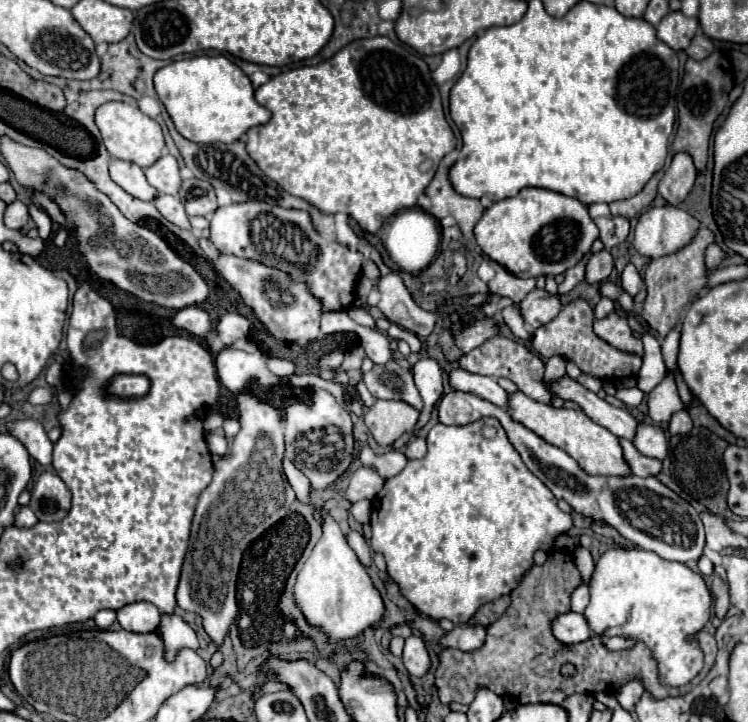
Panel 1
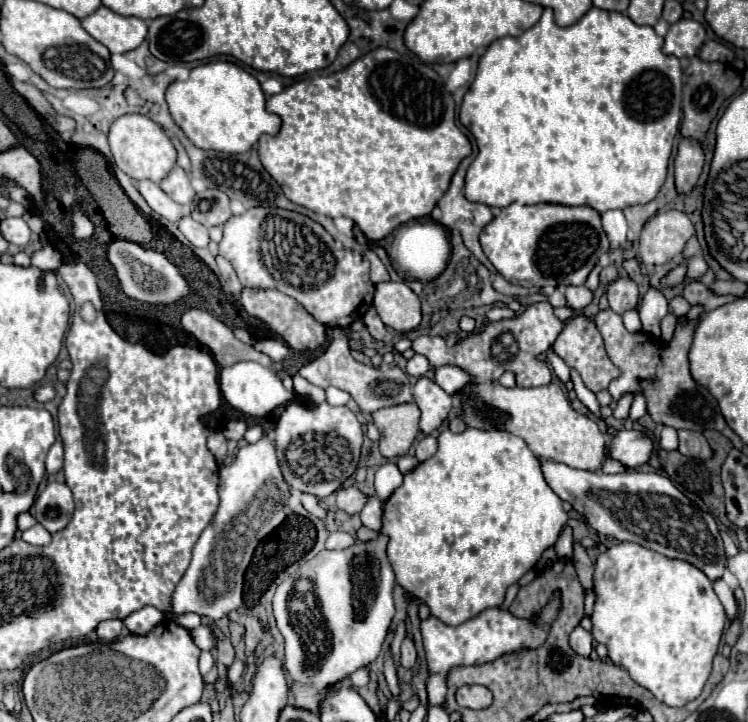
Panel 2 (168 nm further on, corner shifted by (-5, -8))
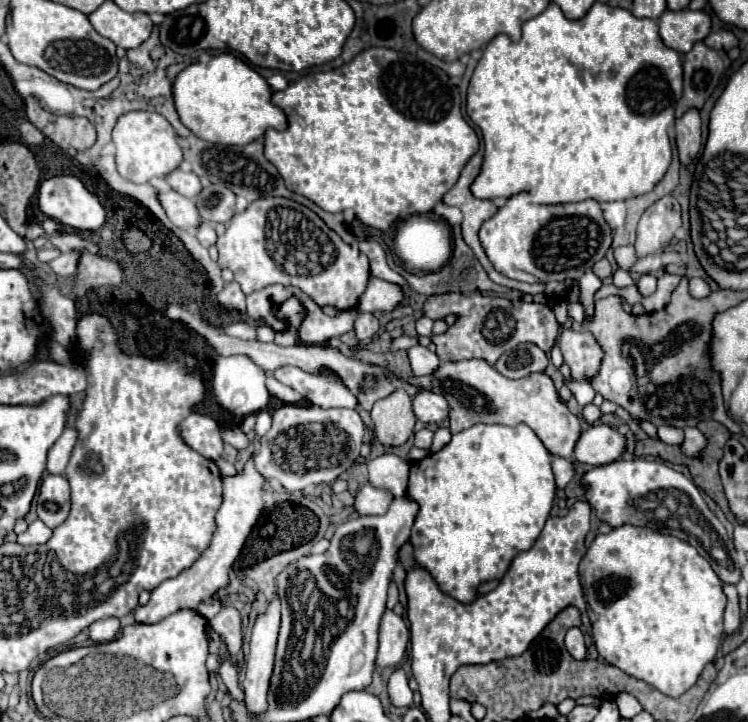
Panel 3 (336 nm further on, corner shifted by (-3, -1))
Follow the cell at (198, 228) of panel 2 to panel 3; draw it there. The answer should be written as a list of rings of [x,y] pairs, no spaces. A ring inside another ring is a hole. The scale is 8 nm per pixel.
[[[208,221],[200,223],[200,227],[196,231],[196,237],[204,247],[210,247],[212,243],[216,243],[216,233],[214,233],[214,229],[212,229],[212,225]]]

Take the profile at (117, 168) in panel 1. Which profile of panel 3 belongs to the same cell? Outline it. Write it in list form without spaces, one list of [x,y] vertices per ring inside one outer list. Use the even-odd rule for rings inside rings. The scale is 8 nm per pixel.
[[[158,191],[158,201],[162,203],[168,219],[180,227],[180,229],[190,229],[194,231],[200,223],[198,209],[192,199],[186,199],[178,195],[176,191]]]

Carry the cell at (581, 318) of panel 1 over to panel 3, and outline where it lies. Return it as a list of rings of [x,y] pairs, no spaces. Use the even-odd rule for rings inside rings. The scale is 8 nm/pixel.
[[[562,329],[558,337],[558,347],[572,371],[574,381],[590,381],[598,373],[604,351],[590,331]]]

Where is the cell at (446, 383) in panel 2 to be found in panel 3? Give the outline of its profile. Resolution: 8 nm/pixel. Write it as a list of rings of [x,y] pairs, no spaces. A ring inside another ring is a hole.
[[[422,345],[408,349],[408,357],[412,363],[414,375],[430,375],[430,371],[438,371],[438,367],[440,367],[438,355]]]

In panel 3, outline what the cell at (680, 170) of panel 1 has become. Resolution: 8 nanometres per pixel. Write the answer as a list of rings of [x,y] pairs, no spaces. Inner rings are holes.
[[[696,109],[688,111],[682,119],[676,119],[676,147],[682,165],[690,165],[696,159],[702,147],[700,115]]]

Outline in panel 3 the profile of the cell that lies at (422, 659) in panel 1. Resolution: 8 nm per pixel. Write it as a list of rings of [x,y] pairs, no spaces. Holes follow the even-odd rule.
[[[386,609],[380,621],[380,647],[376,655],[376,667],[396,667],[406,653],[408,641],[410,631],[402,621],[402,617]]]

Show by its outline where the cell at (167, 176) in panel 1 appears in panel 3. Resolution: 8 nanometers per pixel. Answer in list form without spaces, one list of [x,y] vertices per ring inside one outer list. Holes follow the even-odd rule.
[[[176,169],[176,171],[172,171],[172,173],[166,177],[166,181],[170,183],[170,187],[172,187],[174,191],[178,191],[180,195],[184,195],[184,197],[188,197],[188,199],[196,197],[196,195],[200,193],[200,189],[202,189],[198,175],[194,175],[192,171]]]

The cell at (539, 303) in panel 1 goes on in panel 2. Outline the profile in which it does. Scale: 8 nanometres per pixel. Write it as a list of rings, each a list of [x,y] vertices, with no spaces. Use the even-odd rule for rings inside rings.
[[[538,302],[538,304],[530,304],[520,316],[516,318],[508,318],[508,320],[500,320],[494,324],[484,326],[480,332],[468,334],[464,340],[456,342],[454,346],[446,346],[444,338],[418,338],[414,340],[412,348],[418,354],[424,354],[430,362],[430,366],[458,366],[464,372],[468,372],[472,378],[476,378],[478,382],[494,382],[498,380],[506,370],[514,370],[516,374],[516,382],[520,386],[542,386],[548,384],[552,380],[552,372],[546,366],[546,362],[540,362],[538,356],[542,352],[546,352],[554,340],[558,338],[558,334],[562,332],[564,322],[560,322],[554,316],[554,310],[548,302]],[[504,332],[510,332],[514,336],[516,342],[516,350],[504,348],[504,344],[500,344],[500,336]]]

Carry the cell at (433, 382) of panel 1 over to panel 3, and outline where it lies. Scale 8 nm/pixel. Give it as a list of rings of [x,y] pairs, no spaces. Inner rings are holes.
[[[418,391],[412,399],[414,413],[422,423],[440,423],[448,417],[448,403],[444,395],[434,391]]]

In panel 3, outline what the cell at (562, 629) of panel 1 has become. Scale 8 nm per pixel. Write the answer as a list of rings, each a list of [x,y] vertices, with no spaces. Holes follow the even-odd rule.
[[[578,627],[568,629],[568,633],[566,633],[566,649],[570,651],[570,655],[574,659],[584,659],[586,643],[584,643],[584,635],[582,635],[582,631]]]

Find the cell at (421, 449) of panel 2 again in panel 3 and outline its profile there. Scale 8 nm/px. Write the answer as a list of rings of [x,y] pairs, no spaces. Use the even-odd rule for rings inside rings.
[[[422,429],[422,431],[418,431],[416,433],[416,441],[414,441],[414,445],[416,447],[420,447],[420,449],[426,449],[426,451],[430,451],[430,447],[432,447],[432,429]]]

